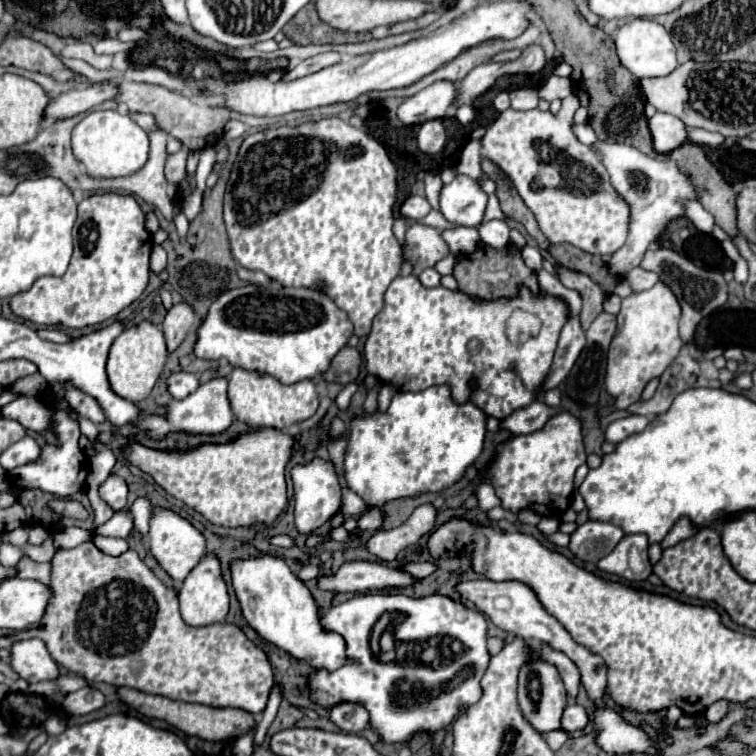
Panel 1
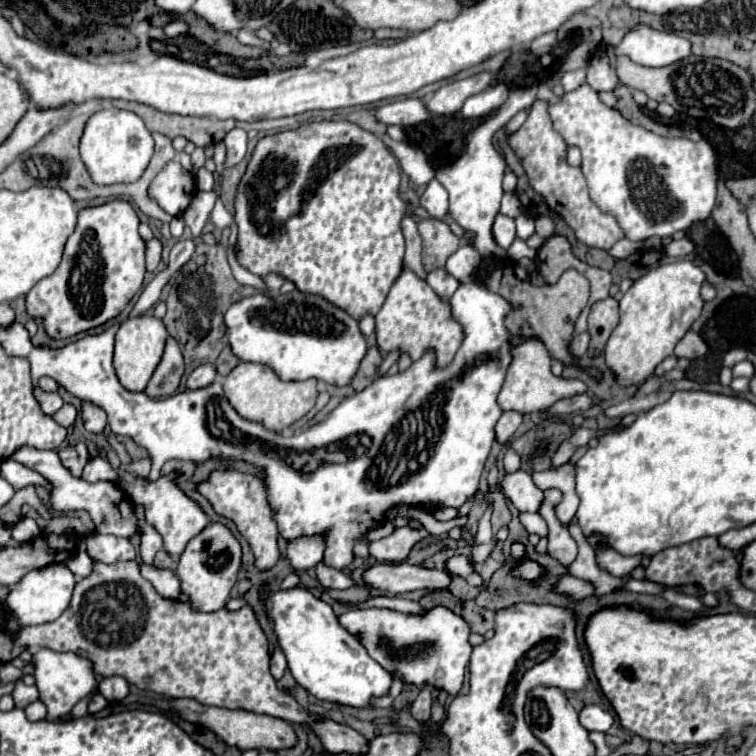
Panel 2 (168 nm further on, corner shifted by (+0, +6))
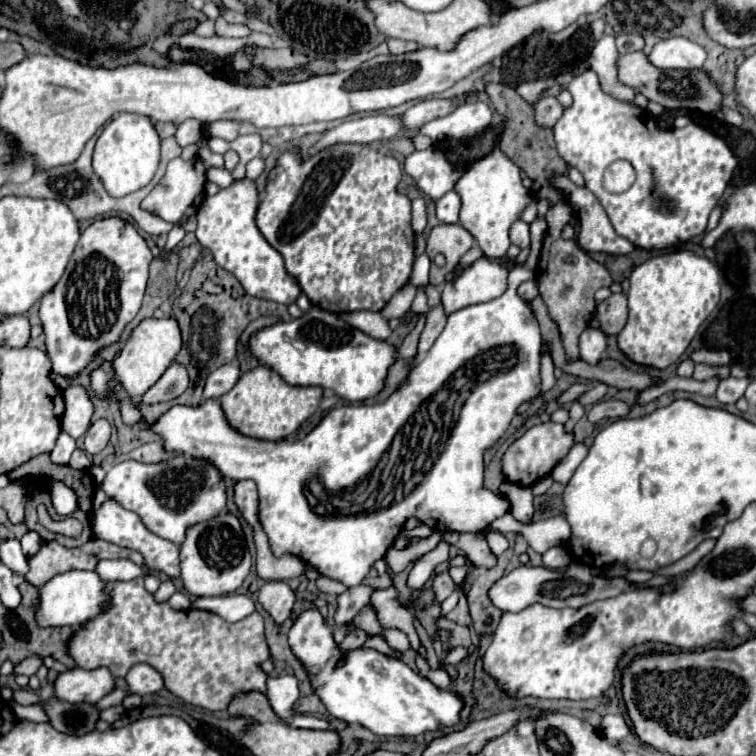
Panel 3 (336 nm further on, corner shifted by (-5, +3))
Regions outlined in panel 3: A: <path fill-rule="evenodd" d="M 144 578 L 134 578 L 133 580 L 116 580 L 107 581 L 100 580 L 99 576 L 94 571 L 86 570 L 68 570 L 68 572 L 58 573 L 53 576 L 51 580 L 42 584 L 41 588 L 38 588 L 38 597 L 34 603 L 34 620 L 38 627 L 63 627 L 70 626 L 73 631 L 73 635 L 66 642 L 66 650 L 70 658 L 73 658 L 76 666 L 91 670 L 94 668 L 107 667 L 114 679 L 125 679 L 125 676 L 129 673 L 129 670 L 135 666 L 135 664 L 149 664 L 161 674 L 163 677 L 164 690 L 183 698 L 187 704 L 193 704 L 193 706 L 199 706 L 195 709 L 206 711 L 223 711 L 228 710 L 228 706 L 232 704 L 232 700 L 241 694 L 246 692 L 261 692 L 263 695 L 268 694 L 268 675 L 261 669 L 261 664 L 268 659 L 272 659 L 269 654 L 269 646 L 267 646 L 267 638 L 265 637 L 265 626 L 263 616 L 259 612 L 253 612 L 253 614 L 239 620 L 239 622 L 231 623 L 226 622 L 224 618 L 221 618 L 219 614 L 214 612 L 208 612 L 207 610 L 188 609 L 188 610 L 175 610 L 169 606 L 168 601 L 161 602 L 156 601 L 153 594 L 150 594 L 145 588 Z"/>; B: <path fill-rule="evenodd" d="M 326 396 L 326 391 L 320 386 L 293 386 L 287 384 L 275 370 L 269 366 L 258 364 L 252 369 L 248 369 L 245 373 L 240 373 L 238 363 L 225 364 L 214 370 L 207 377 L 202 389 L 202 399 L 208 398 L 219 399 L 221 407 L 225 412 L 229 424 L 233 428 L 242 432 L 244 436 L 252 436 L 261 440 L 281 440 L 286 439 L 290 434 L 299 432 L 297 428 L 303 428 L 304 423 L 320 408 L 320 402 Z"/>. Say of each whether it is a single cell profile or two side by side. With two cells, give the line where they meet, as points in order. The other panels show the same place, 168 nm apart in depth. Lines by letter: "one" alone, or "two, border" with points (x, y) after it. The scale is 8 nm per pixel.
A: two, border (105, 583), (103, 589), (105, 599), (101, 610), (74, 629)
B: two, border (240, 373), (234, 384), (218, 398)

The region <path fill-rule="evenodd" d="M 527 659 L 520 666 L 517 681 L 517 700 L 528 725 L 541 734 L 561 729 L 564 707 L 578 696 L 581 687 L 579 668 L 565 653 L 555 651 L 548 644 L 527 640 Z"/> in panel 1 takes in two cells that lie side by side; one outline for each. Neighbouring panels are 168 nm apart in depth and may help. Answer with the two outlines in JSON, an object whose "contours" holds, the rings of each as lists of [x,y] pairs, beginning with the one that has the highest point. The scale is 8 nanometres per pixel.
{"contours":[[[[527,640],[527,647],[525,647],[527,659],[523,662],[523,666],[520,666],[518,674],[517,700],[528,725],[532,726],[533,730],[545,734],[561,729],[561,716],[564,707],[570,703],[570,699],[565,691],[564,680],[561,679],[560,672],[552,666],[552,663],[545,662],[545,659],[541,658],[541,654],[538,653],[539,644],[536,640]]],[[[540,643],[538,653],[545,662],[552,663],[552,666],[560,672],[561,679],[564,680],[565,691],[568,699],[574,700],[578,696],[581,687],[581,673],[579,668],[566,656],[565,653],[555,651],[548,644]]]]}

